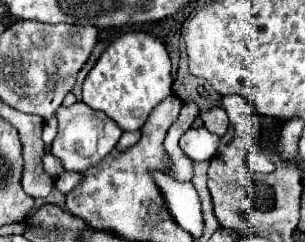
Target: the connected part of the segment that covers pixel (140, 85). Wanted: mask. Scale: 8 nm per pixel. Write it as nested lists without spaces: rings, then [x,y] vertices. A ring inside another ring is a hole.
[[[127,32],[119,36],[97,60],[95,68],[83,82],[83,102],[99,112],[105,112],[125,132],[139,130],[151,110],[171,94],[171,60],[165,46],[151,34]]]

